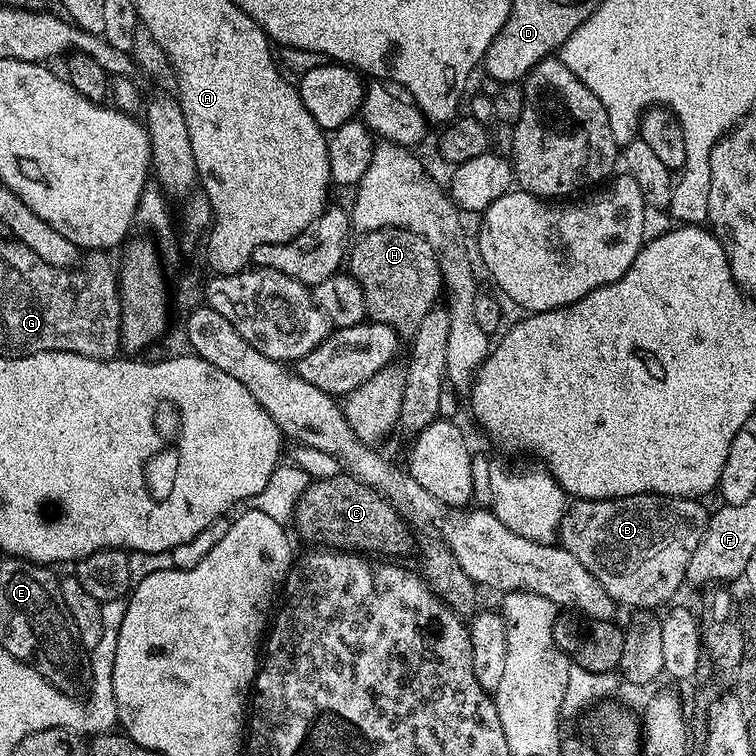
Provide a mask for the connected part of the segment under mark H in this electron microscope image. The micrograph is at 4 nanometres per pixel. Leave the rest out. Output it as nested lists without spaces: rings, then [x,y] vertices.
[[[380,229],[361,235],[356,241],[346,264],[352,267],[350,275],[362,286],[368,316],[377,324],[389,324],[398,334],[415,333],[442,296],[439,256],[421,236],[406,229]]]

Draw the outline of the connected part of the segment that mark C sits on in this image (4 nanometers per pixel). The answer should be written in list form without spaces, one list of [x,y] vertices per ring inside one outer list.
[[[347,474],[313,479],[298,498],[294,525],[308,546],[323,546],[333,550],[355,550],[360,554],[381,552],[384,558],[408,556],[417,547],[409,521],[396,510],[396,505],[379,492]]]

